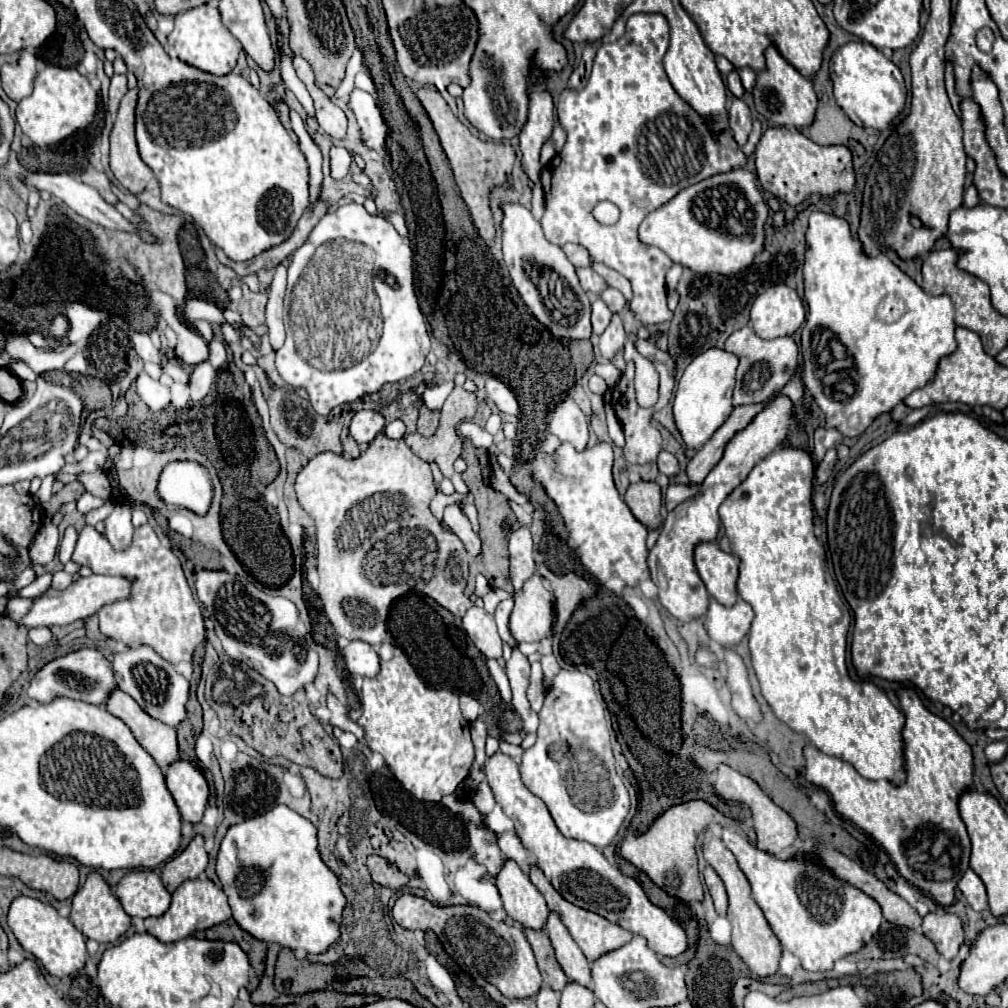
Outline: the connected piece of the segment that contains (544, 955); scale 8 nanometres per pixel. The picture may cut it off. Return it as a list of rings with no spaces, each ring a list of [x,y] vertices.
[[[523,928],[523,930],[527,934],[527,940],[529,940],[533,952],[535,952],[543,982],[553,990],[563,990],[563,986],[567,984],[567,976],[563,974],[559,962],[555,960],[555,952],[553,952],[553,946],[551,946],[545,930],[527,930],[527,928]]]

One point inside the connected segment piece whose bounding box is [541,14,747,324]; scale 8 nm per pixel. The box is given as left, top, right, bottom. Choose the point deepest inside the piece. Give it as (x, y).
(631, 140)

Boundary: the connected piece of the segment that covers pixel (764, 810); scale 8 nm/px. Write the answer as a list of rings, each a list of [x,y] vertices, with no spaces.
[[[719,766],[717,770],[717,782],[715,782],[715,788],[717,788],[717,794],[725,800],[735,800],[735,802],[743,802],[751,808],[751,814],[753,814],[753,826],[755,826],[755,832],[757,832],[757,848],[759,850],[765,850],[769,854],[781,854],[785,850],[789,850],[795,840],[797,840],[797,824],[795,820],[783,810],[779,808],[761,788],[755,780],[751,780],[749,776],[733,770],[731,766]]]

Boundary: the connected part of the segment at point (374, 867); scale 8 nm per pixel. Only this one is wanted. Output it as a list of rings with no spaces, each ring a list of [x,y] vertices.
[[[371,854],[367,858],[367,868],[371,872],[373,882],[377,882],[377,884],[381,884],[385,888],[391,888],[391,890],[399,890],[401,886],[405,886],[409,882],[407,874],[403,874],[395,864],[391,864],[383,856]]]

